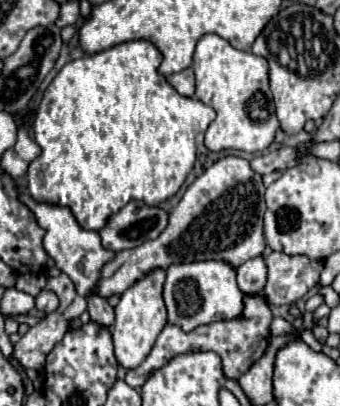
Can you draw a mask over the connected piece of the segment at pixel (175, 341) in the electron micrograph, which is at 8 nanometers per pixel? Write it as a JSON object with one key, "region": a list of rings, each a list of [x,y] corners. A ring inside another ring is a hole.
{"region":[[[246,295],[244,297],[244,311],[236,319],[200,325],[200,327],[196,327],[196,329],[192,329],[188,333],[182,331],[182,327],[178,327],[178,325],[166,325],[162,329],[162,333],[158,335],[150,355],[144,359],[142,365],[138,365],[136,369],[130,369],[126,373],[124,381],[130,387],[140,389],[154,371],[164,367],[176,355],[180,355],[180,353],[198,353],[198,351],[214,351],[214,353],[218,353],[220,359],[222,359],[224,377],[238,379],[240,375],[244,375],[256,363],[258,357],[264,355],[264,349],[268,347],[268,341],[270,341],[270,323],[272,323],[272,313],[270,313],[270,307],[268,307],[266,299],[260,297],[260,295]],[[262,339],[266,339],[264,347],[260,345]]]}

